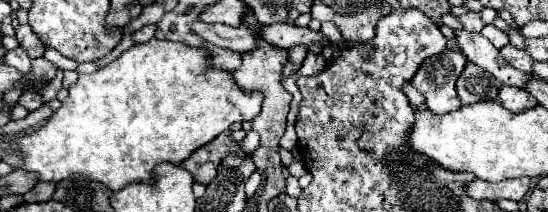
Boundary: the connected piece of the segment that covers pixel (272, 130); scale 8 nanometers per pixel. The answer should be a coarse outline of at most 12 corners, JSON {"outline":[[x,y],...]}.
{"outline":[[259,43],[231,77],[263,93],[253,119],[261,145],[279,151],[291,93],[281,85],[287,51]]}

